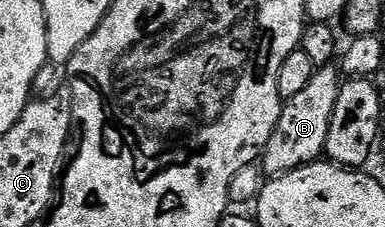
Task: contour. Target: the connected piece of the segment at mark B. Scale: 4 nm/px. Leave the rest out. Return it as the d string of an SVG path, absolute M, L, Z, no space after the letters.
M336 65L323 66L314 69L311 81L297 95L284 99L275 132L271 132L271 140L267 140L265 153L259 159L260 169L266 175L286 174L324 155L327 128L331 128L331 116L335 116L335 100L339 100L342 81L343 75Z

